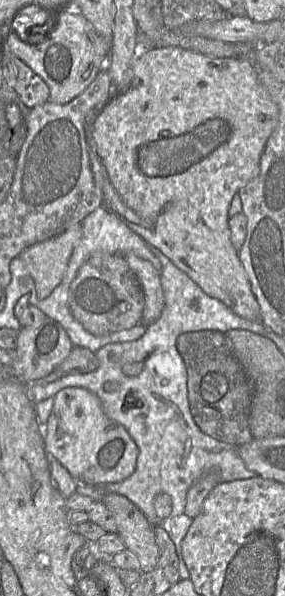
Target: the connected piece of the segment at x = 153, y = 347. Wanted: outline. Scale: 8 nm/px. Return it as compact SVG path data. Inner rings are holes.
M150 245L154 255L161 263L161 285L165 298L164 308L158 319L146 326L146 331L142 337L135 341L112 343L101 347L96 353L99 366L96 370L85 374L65 375L56 381L41 385L31 383L27 385L27 392L30 400L35 405L35 412L38 424L45 426L54 405L55 394L66 387L84 388L95 394L101 401L102 408L106 416L121 424L136 443L139 453L134 472L125 480L117 483L103 485L89 485L79 483L76 492L91 497L93 500L100 500L104 493L116 493L126 497L131 501L148 519L153 526L161 526L175 545L176 554L179 560L179 574L181 579L189 579L185 560L182 554L182 540L186 535L193 518L185 515L185 505L187 492L191 485L207 471L219 471L219 479L222 482L238 479L248 479L257 476L249 470L239 454L239 447L223 443L205 434L195 423L190 411L187 391L187 370L182 357L176 348L176 340L182 333L215 330L226 333L233 329L242 329L265 334L265 329L259 322L244 319L235 314L223 302L208 296L185 272L180 270L168 257L159 249ZM192 302L198 302L198 308L192 308ZM142 363L143 369L136 376L124 374L122 368L124 364ZM159 493L166 493L171 497L172 510L170 515L161 519L156 515L153 500Z

